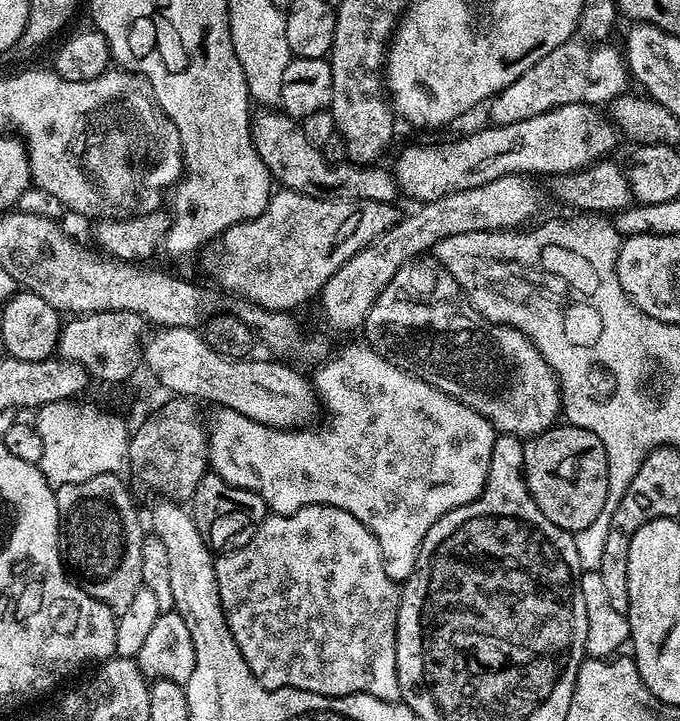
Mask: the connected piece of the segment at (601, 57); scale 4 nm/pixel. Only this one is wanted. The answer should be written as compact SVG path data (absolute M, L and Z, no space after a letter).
M572 39L555 47L544 58L540 58L510 86L487 101L488 116L493 125L513 124L537 117L558 105L590 104L601 106L625 95L632 84L631 73L623 53L608 42L588 43Z

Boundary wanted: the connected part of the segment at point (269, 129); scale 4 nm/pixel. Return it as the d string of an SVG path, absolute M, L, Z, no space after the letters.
M260 110L250 120L250 144L262 158L273 181L281 189L290 192L301 192L311 196L320 192L320 162L323 160L321 149L306 142L306 134L302 130L292 132L293 117L280 110Z

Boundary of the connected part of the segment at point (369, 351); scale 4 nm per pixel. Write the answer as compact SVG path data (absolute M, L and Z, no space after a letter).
M367 342L359 343L346 345L337 356L335 353L315 369L315 372L317 371L316 376L314 375L316 394L323 411L324 408L328 411L328 421L321 428L316 428L317 426L308 426L303 430L271 428L265 424L254 422L229 408L220 408L217 416L212 420L212 429L210 426L206 432L208 437L207 459L210 461L211 471L215 475L230 482L235 488L244 488L247 492L253 492L265 505L269 504L272 507L271 511L275 515L289 516L292 512L297 512L299 508L305 508L311 504L334 506L354 514L354 518L358 518L358 522L362 522L362 526L366 526L374 534L380 547L380 553L384 555L384 569L388 577L394 581L403 582L414 570L422 542L430 536L435 523L448 511L454 510L458 506L466 506L482 494L488 481L492 451L498 433L482 414L478 414L472 408L467 408L460 400L446 395L442 390L422 382L417 376L411 376L406 370L394 366L391 359L385 358L383 355L380 357L373 345Z

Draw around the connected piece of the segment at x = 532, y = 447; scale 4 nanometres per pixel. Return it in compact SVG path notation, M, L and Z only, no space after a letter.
M564 422L559 426L545 428L542 434L527 437L523 445L524 480L538 510L542 510L542 514L546 514L546 518L556 526L573 534L590 526L598 514L602 514L602 506L608 493L608 459L598 434L579 428L577 424Z

